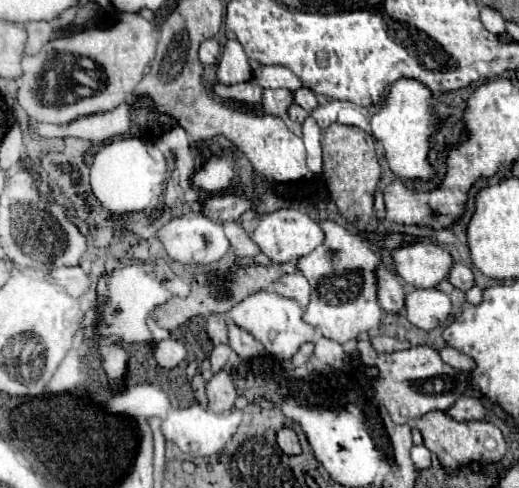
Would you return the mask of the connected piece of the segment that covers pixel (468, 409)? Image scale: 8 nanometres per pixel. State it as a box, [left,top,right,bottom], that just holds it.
[446,397,486,421]

